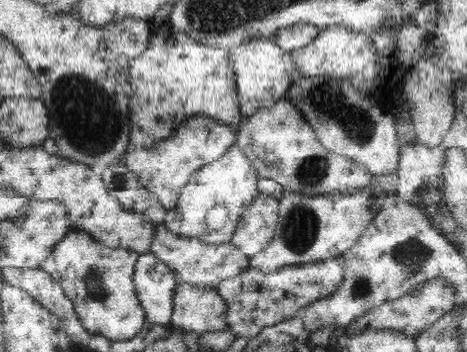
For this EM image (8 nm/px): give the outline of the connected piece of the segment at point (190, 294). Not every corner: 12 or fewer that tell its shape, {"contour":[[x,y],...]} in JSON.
{"contour":[[180,282],[170,325],[204,333],[229,329],[216,287]]}

